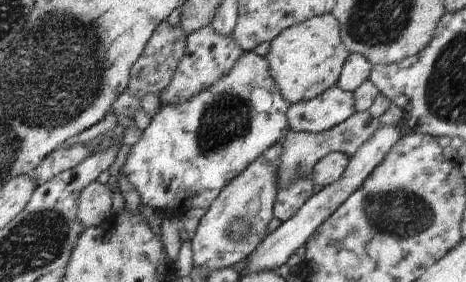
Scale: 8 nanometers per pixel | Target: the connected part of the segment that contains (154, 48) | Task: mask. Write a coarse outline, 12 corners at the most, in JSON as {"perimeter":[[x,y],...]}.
{"perimeter":[[161,21],[131,67],[128,93],[142,99],[173,80],[186,51],[180,24]]}

